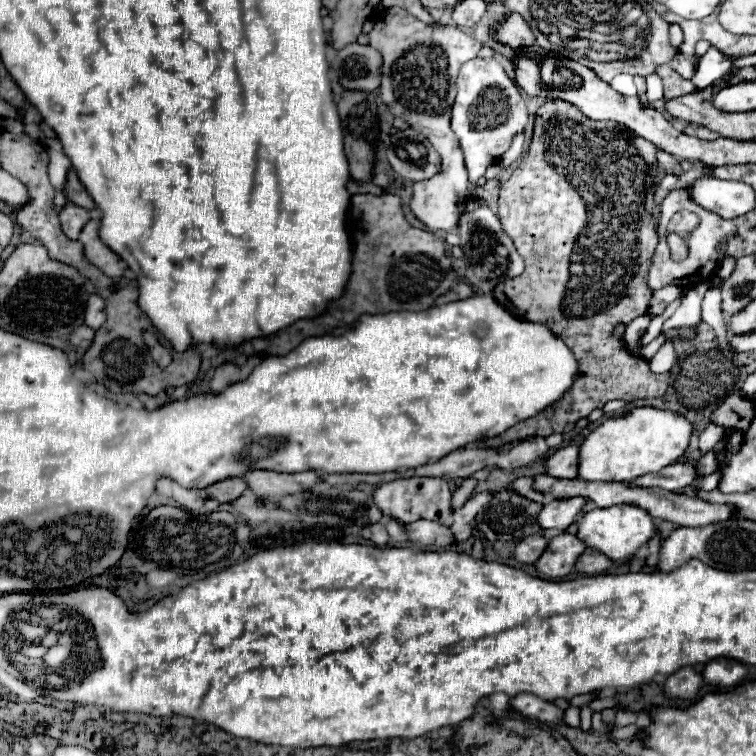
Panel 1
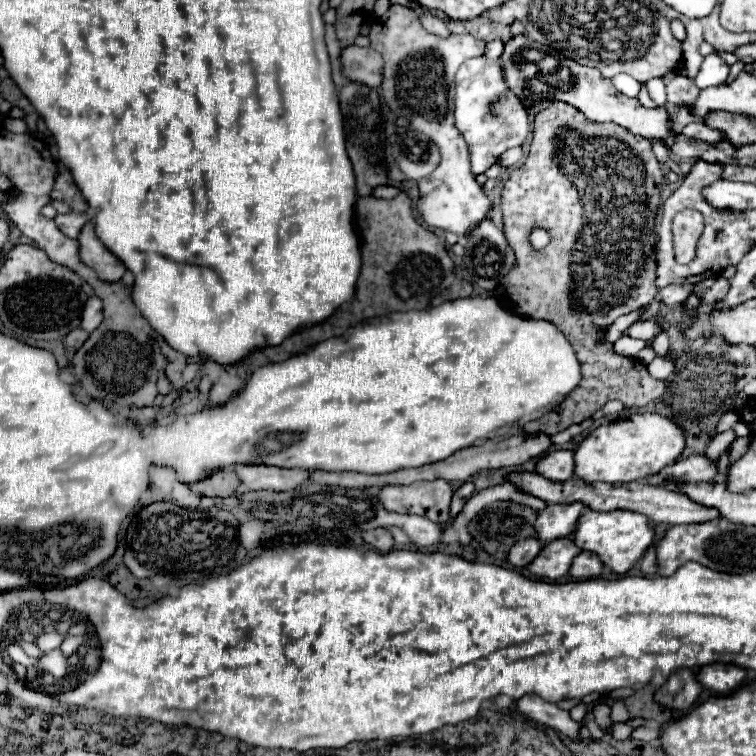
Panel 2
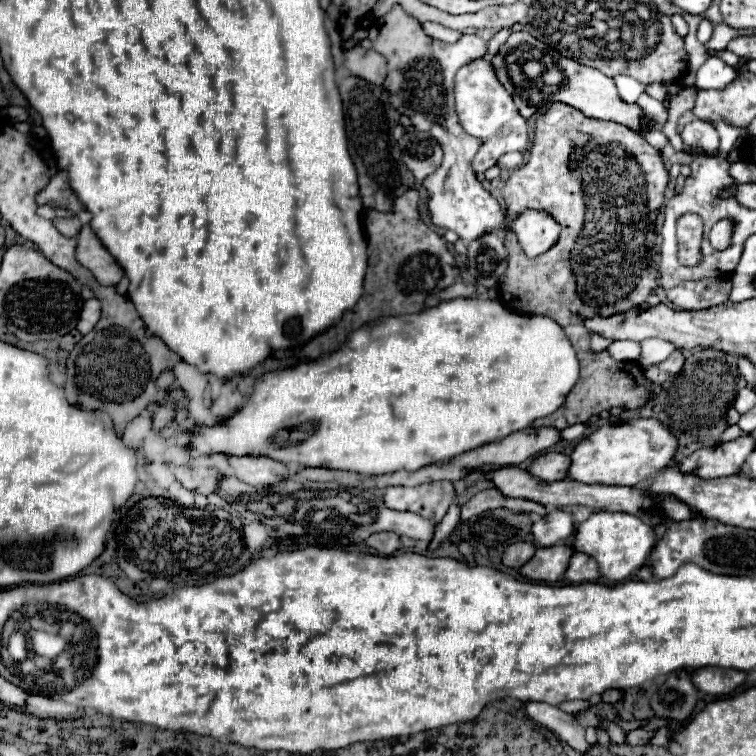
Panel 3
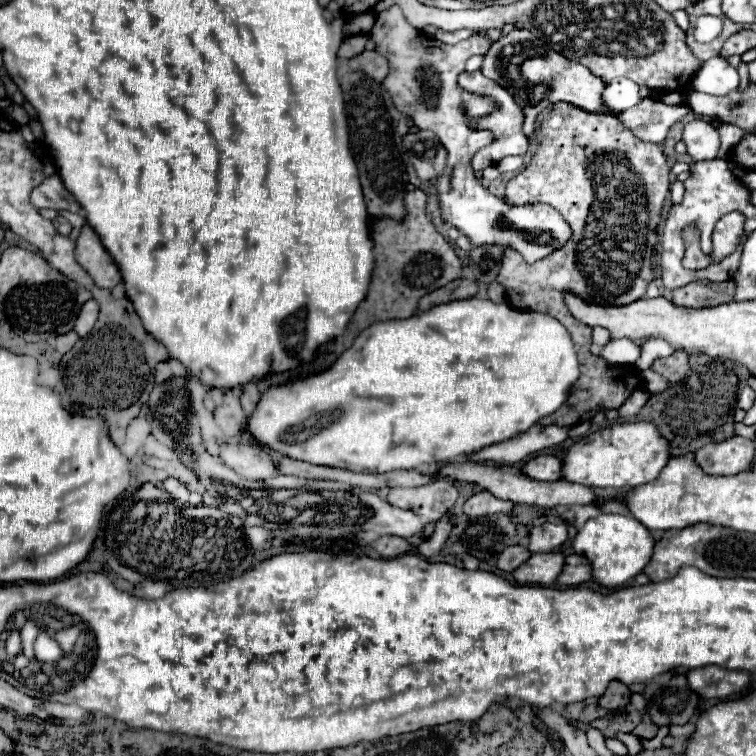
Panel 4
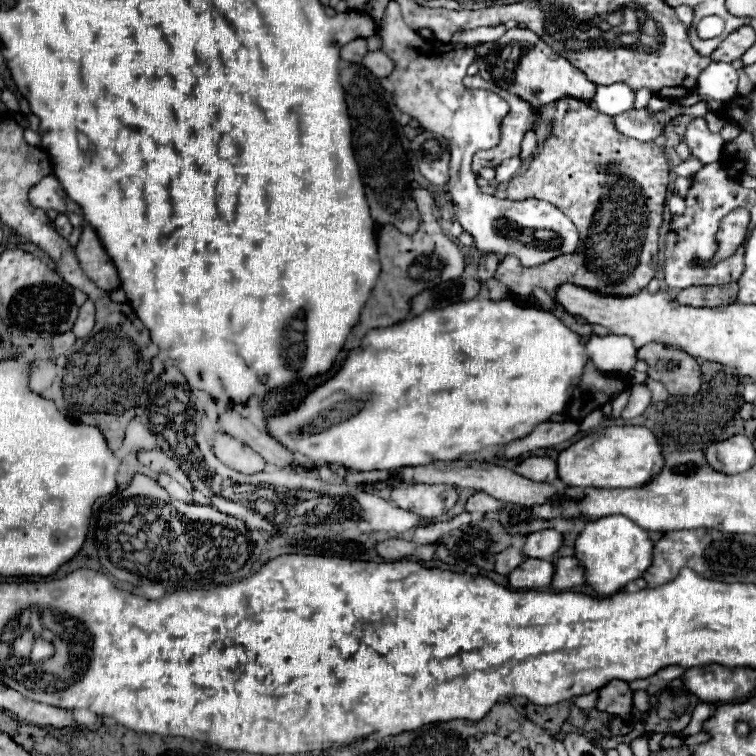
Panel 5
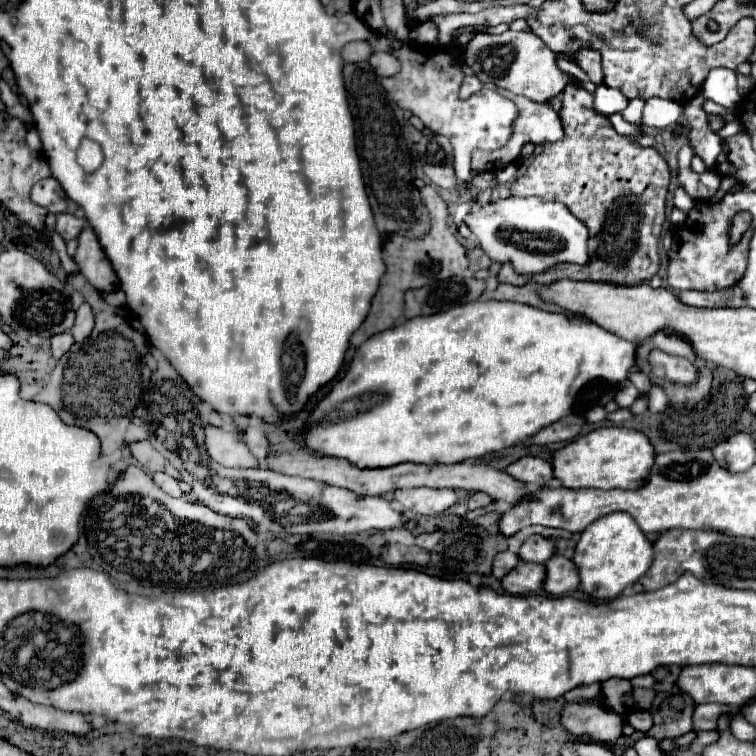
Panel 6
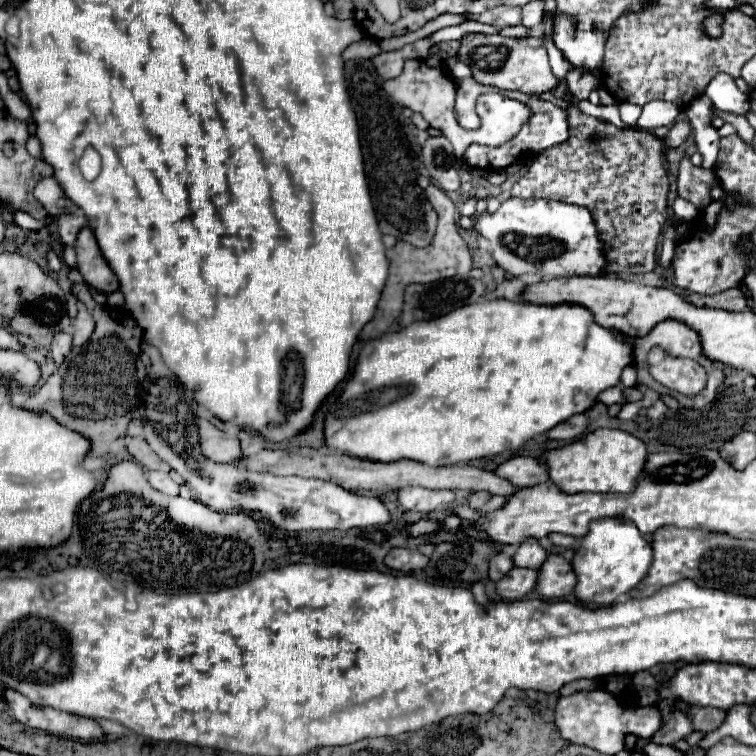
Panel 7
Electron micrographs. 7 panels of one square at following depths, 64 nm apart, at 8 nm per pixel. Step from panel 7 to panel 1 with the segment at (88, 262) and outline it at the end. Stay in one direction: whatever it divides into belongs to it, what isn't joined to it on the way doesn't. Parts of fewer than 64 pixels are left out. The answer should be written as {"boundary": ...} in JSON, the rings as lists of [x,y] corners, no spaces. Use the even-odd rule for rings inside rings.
{"boundary":[[[90,220],[80,232],[78,240],[84,246],[84,258],[90,264],[94,264],[96,268],[100,268],[104,276],[110,276],[110,278],[122,276],[124,270],[128,268],[128,264],[100,240],[98,226],[100,226],[98,220]]]}

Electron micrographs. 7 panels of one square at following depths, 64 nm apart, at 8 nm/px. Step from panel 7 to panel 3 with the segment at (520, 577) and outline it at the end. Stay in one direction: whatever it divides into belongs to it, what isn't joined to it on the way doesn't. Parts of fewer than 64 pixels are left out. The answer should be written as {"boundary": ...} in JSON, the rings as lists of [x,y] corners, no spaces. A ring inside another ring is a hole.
{"boundary":[[[550,546],[550,548],[538,548],[534,558],[530,558],[522,568],[520,574],[530,580],[546,580],[556,582],[562,578],[564,570],[568,568],[568,560],[574,554],[568,546]]]}

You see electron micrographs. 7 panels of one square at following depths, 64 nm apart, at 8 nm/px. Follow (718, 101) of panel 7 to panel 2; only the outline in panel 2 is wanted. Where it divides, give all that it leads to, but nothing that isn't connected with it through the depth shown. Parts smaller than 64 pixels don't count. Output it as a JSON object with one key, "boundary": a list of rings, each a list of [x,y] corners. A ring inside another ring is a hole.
{"boundary":[[[710,54],[710,56],[704,58],[704,62],[700,66],[700,72],[694,78],[694,84],[700,90],[702,88],[710,88],[710,86],[720,86],[720,84],[726,82],[728,74],[730,74],[730,66],[722,58]]]}

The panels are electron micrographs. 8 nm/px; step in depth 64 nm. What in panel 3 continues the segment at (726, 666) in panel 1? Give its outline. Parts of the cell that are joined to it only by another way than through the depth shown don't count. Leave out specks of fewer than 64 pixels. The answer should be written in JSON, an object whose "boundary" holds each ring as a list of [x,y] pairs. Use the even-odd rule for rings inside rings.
{"boundary":[[[704,666],[692,672],[692,682],[704,694],[730,694],[746,680],[744,670],[720,668],[720,666]]]}

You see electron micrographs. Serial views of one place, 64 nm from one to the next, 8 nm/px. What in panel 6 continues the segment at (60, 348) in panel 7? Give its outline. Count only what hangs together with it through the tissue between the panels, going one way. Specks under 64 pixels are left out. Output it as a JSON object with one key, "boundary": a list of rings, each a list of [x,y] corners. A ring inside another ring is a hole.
{"boundary":[[[70,332],[52,336],[52,356],[54,356],[56,360],[60,360],[60,358],[70,350],[72,344],[74,344],[74,338],[72,338]]]}

